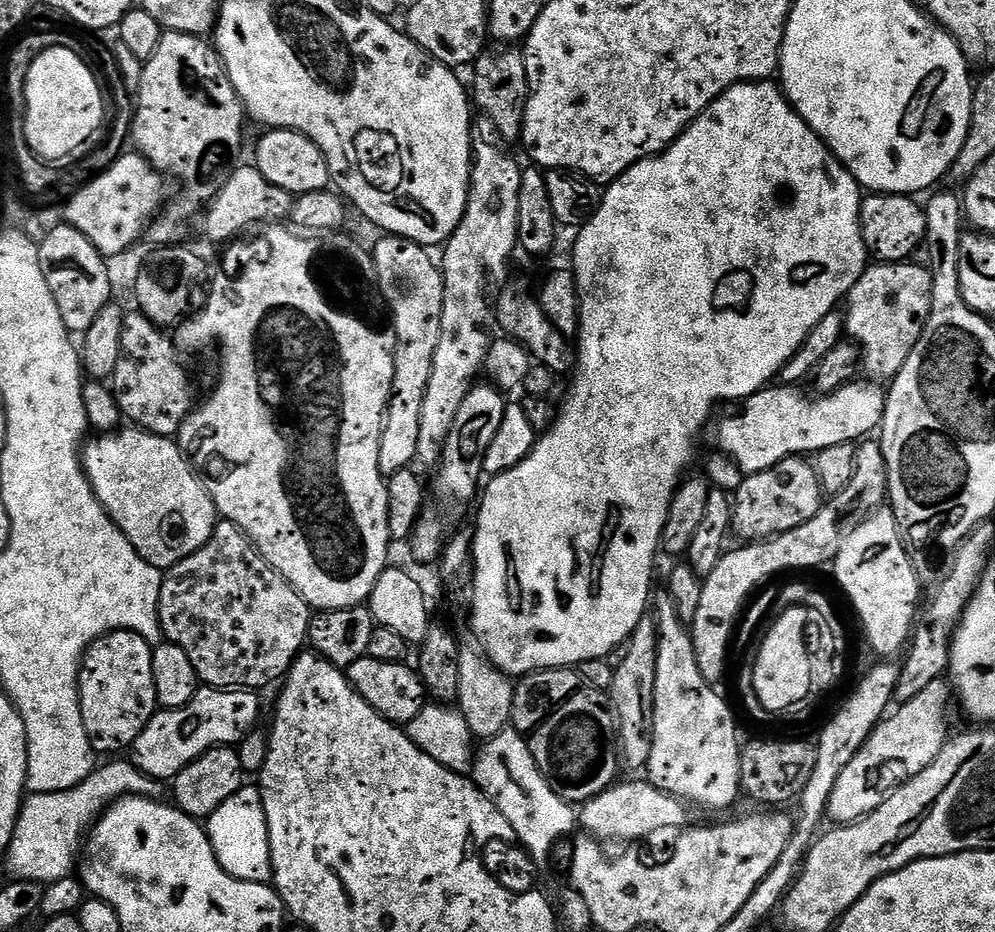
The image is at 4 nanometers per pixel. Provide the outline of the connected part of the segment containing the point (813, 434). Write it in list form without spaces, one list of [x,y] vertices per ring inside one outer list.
[[[849,382],[829,396],[815,398],[809,398],[803,391],[795,392],[798,390],[792,386],[769,386],[743,402],[729,403],[720,421],[719,416],[715,421],[719,451],[741,473],[751,474],[770,470],[770,466],[788,456],[815,454],[826,450],[826,446],[863,441],[871,437],[884,421],[886,392],[876,382],[856,383]]]

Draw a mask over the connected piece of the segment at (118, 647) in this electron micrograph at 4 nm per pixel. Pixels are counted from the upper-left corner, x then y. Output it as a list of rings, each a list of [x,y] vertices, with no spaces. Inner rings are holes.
[[[107,632],[99,636],[80,664],[82,722],[98,754],[124,754],[158,711],[152,669],[153,645],[133,632]]]

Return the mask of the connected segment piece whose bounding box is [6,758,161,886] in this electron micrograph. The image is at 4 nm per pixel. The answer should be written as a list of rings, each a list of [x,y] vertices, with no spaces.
[[[112,758],[109,764],[101,763],[95,772],[91,772],[85,780],[78,782],[65,792],[54,794],[31,793],[20,806],[20,817],[16,819],[16,829],[12,835],[12,841],[6,853],[8,868],[11,874],[18,880],[29,880],[42,885],[53,884],[62,878],[73,875],[78,864],[78,857],[82,852],[82,845],[93,824],[100,819],[104,809],[113,800],[120,800],[123,796],[146,796],[149,798],[159,797],[161,785],[152,777],[144,775],[136,769],[136,765],[128,758]]]

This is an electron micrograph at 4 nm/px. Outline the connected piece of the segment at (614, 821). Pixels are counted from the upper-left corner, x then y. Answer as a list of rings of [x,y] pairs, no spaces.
[[[647,779],[632,780],[629,784],[617,782],[589,800],[578,812],[578,824],[585,828],[589,837],[597,841],[604,840],[644,840],[655,832],[664,832],[667,828],[680,830],[689,823],[685,801],[678,800],[668,793],[658,790]]]

